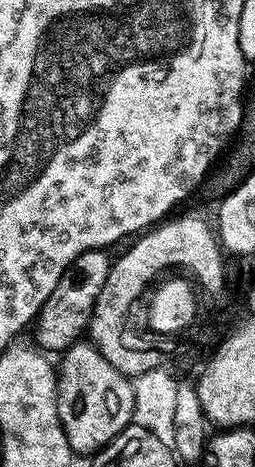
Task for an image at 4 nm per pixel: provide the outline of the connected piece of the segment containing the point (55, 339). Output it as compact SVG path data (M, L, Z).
M91 249L78 255L78 259L70 263L68 270L62 275L62 279L56 284L44 306L40 308L38 318L40 330L36 333L35 344L45 345L40 347L47 350L49 354L63 354L64 350L77 344L85 336L88 320L94 311L94 303L98 303L98 295L106 283L113 263L113 258L107 257L106 254L104 249Z

